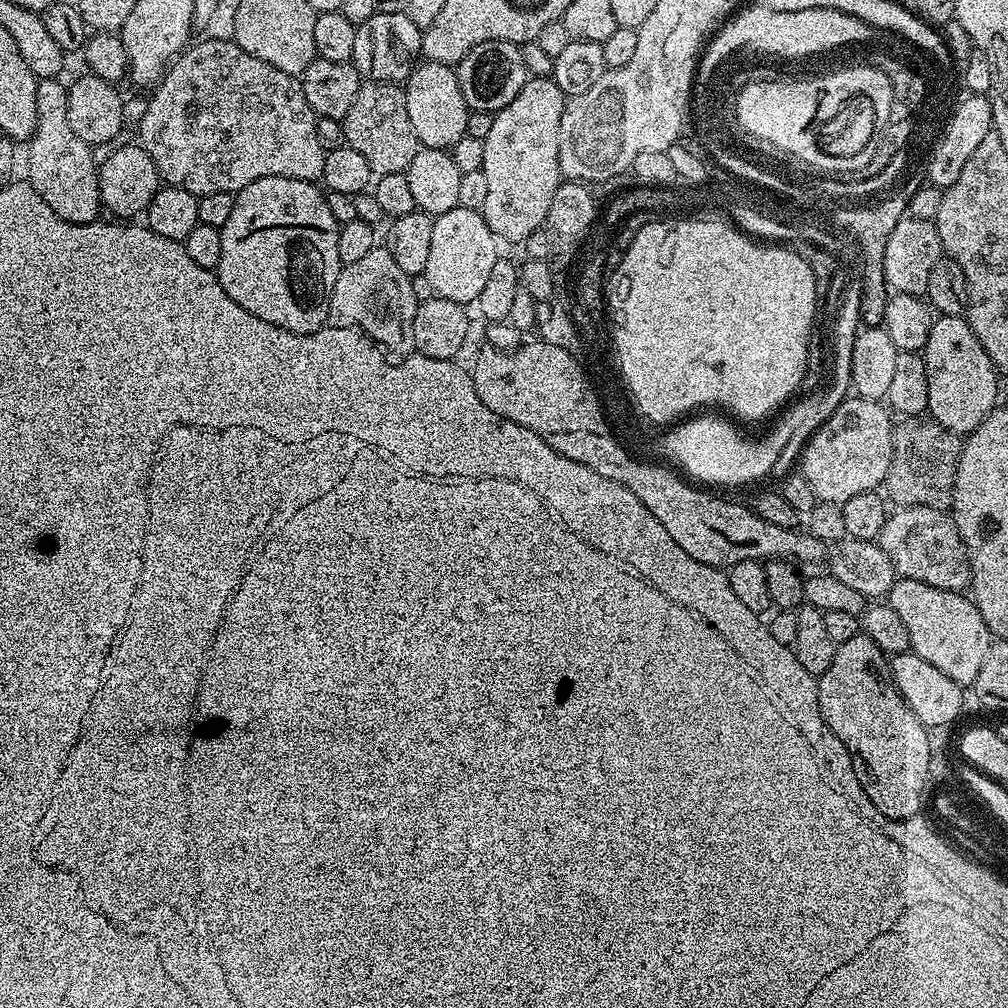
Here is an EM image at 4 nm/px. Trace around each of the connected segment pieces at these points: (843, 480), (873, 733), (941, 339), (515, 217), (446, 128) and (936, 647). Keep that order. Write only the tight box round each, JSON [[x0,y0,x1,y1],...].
[[798,394,893,505],[816,634,934,820],[922,316,999,435],[483,78,566,242],[402,60,470,150],[886,578,990,685]]

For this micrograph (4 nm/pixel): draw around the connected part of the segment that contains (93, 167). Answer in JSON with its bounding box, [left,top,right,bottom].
[27,156,102,224]

